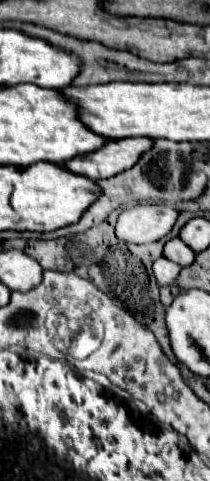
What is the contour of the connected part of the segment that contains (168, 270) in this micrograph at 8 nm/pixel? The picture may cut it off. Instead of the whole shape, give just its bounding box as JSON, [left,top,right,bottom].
[154,258,180,286]

